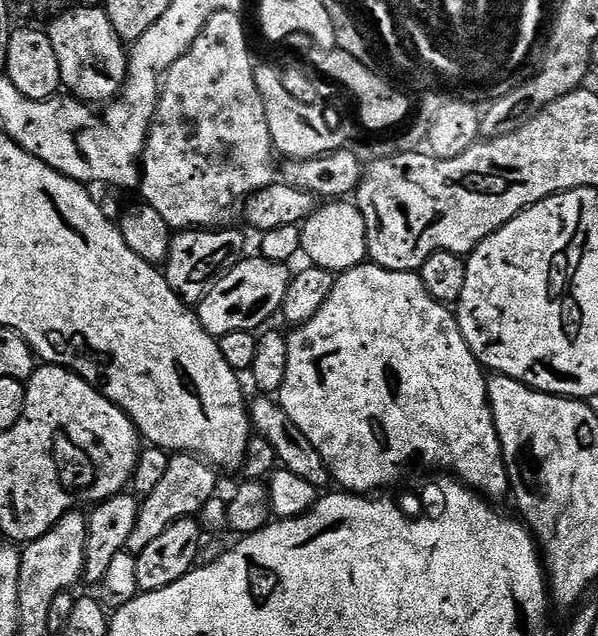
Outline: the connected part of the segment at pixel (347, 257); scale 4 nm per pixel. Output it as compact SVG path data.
M330 199L319 204L314 213L302 222L302 253L311 265L335 275L346 273L363 264L368 257L368 231L364 215L350 199Z

